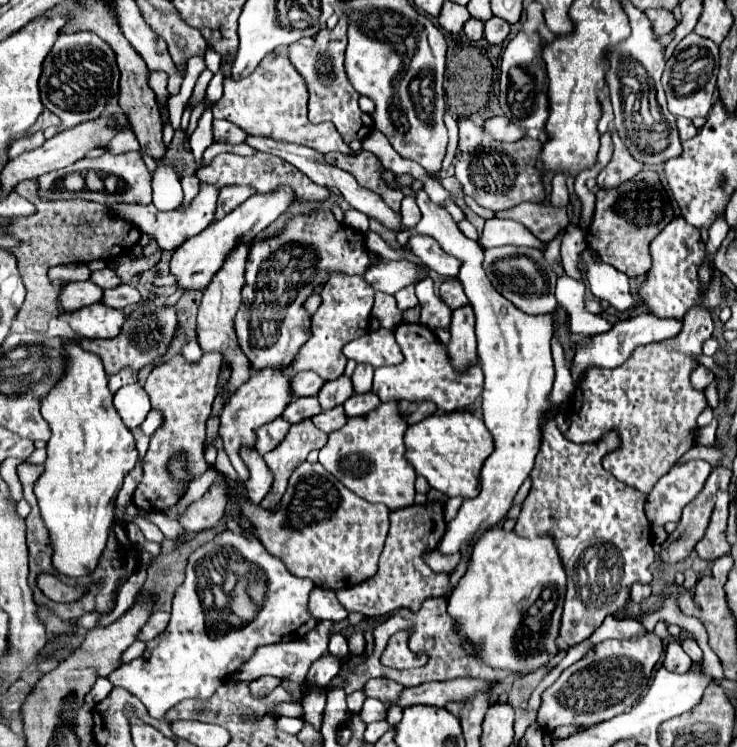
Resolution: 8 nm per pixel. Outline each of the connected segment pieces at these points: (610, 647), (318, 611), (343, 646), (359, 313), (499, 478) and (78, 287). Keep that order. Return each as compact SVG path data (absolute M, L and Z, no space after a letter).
M648 633L644 637L632 637L632 639L606 639L598 643L592 657L584 657L570 665L558 681L542 693L542 705L538 709L538 725L544 731L552 731L562 725L594 725L600 721L608 721L620 713L626 711L626 697L636 697L636 701L642 697L642 691L648 687L648 677L652 675L654 665L658 663L662 655L662 639L654 633Z
M316 587L310 593L308 607L310 607L310 613L316 615L320 621L326 621L326 619L328 621L342 621L348 615L348 611L342 605L338 605L334 591L324 591L320 587Z
M334 633L334 635L330 637L328 651L330 651L330 655L334 655L334 657L338 657L338 659L346 657L346 655L348 655L348 643L346 643L346 637L340 635L340 633Z
M334 275L328 279L320 295L322 295L322 305L312 317L312 335L304 343L296 361L290 367L294 371L316 371L324 381L332 381L338 379L346 367L346 357L342 353L342 347L348 341L362 337L366 331L370 331L374 289L368 287L366 281L362 281L362 275L354 275L354 277Z
M392 171L382 173L384 183L390 189L398 189L404 193L404 197L414 197L420 211L422 221L406 229L398 235L400 245L408 243L408 237L414 237L414 233L430 235L440 243L440 247L462 261L458 279L464 285L464 291L470 299L470 305L474 309L475 333L478 337L478 357L484 371L484 393L482 393L482 419L488 427L488 431L494 437L496 449L492 455L484 461L482 467L482 487L480 495L474 499L464 499L456 519L448 523L448 529L438 545L438 551L442 553L458 553L460 545L470 539L476 531L482 533L494 525L498 525L508 509L512 507L512 501L524 483L528 479L536 453L540 449L540 429L548 415L554 411L554 403L550 401L550 391L554 383L554 365L550 355L550 339L554 335L552 329L552 315L540 315L532 317L524 311L516 309L508 299L504 299L488 281L484 269L482 269L482 247L468 239L458 225L452 221L450 213L428 199L426 191L412 191L412 187L402 187L396 181L396 175Z
M80 281L80 283L68 283L60 291L60 307L62 311L78 311L82 307L88 307L92 303L100 303L104 295L104 289L100 289L92 281Z

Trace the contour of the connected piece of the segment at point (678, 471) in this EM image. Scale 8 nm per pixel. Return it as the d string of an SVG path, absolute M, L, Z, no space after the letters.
M692 459L692 461L686 461L686 463L674 465L656 483L652 493L648 495L648 501L646 501L646 517L648 517L648 521L652 525L666 525L668 521L678 523L680 515L682 515L682 509L700 493L700 489L704 487L710 471L712 471L712 465L708 461L702 461L702 459Z

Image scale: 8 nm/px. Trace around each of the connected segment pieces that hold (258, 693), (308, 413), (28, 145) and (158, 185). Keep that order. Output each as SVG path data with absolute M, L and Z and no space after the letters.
M260 677L250 683L250 691L254 697L264 697L272 689L276 689L280 683L282 683L282 679L278 679L278 677Z
M298 397L296 401L292 401L286 411L282 413L282 417L288 421L288 423L300 423L308 417L314 417L318 415L322 409L320 409L320 403L316 397Z
M42 131L28 133L28 135L24 135L24 137L20 137L20 139L16 139L16 141L12 143L8 155L10 155L10 159L12 159L12 157L18 157L18 155L22 155L24 151L32 151L32 149L40 147L44 141L46 141L46 139L44 139L44 133L42 133Z
M156 161L156 171L152 173L154 205L160 211L172 211L182 205L182 187L176 169L168 161Z

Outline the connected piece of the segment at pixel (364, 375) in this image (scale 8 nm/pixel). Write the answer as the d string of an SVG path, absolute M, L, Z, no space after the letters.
M364 363L356 365L352 373L352 383L356 393L368 393L372 389L372 373L374 373L372 365L364 365Z

